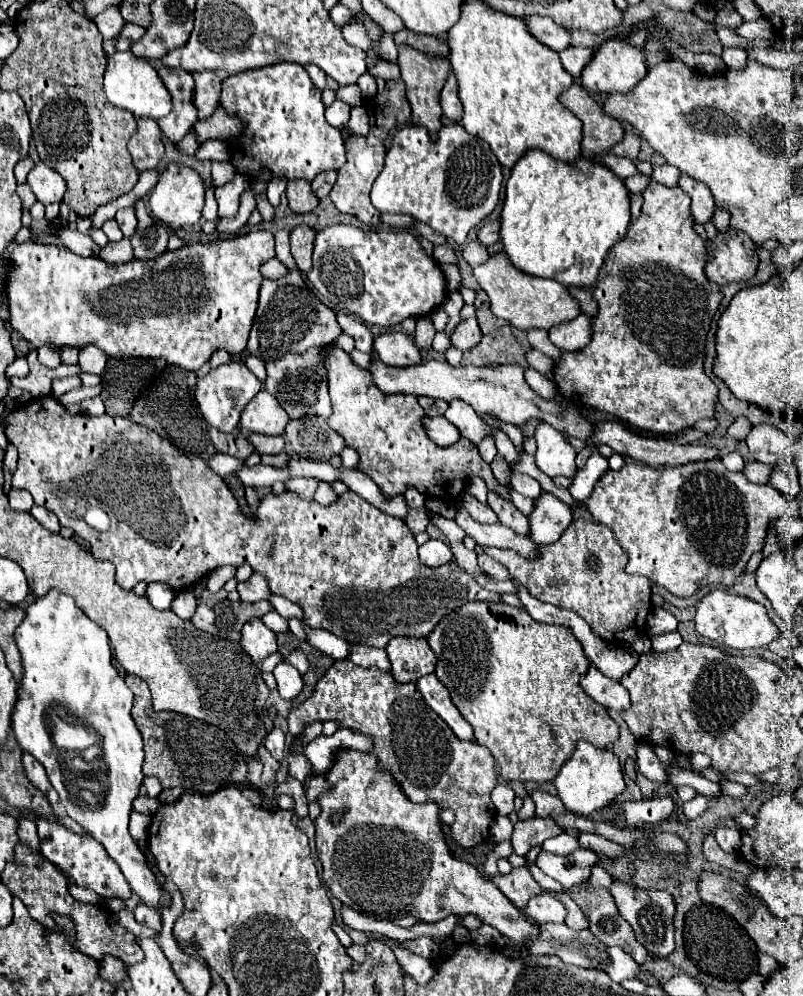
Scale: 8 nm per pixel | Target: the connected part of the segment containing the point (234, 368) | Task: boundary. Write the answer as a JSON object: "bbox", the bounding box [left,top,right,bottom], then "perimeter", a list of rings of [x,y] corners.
{"bbox":[195,361,263,433],"perimeter":[[[231,361],[227,365],[221,365],[217,369],[211,369],[211,373],[203,379],[199,379],[195,389],[195,399],[199,403],[199,409],[207,423],[223,433],[231,433],[239,427],[239,415],[243,407],[261,391],[263,383],[245,367],[241,361]]]}

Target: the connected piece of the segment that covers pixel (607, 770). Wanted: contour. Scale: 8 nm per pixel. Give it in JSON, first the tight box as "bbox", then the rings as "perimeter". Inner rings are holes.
{"bbox":[553,741,625,815],"perimeter":[[[579,741],[571,759],[561,767],[557,777],[553,779],[557,787],[557,795],[563,805],[579,815],[593,815],[605,809],[613,799],[617,799],[625,791],[621,763],[611,749],[593,747],[587,741]]]}

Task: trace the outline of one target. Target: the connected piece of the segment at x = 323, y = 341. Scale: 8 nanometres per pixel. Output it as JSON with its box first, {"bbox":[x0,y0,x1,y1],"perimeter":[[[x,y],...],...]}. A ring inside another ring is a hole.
{"bbox":[247,267,341,361],"perimeter":[[[291,267],[287,275],[279,277],[279,279],[263,279],[261,283],[261,291],[259,291],[259,307],[255,313],[255,321],[253,321],[253,329],[251,329],[251,337],[247,343],[247,351],[263,361],[273,361],[279,359],[285,353],[303,353],[309,347],[317,347],[317,345],[329,345],[333,343],[337,337],[341,335],[341,327],[337,325],[335,319],[335,311],[329,309],[327,305],[323,305],[313,291],[307,287],[303,275],[299,269]]]}

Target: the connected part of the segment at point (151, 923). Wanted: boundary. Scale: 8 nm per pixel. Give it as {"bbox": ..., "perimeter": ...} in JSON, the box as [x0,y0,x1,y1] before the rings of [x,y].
{"bbox":[135,903,161,931],"perimeter":[[[139,903],[139,905],[137,905],[137,909],[135,909],[135,919],[137,919],[137,923],[147,925],[147,927],[151,927],[151,929],[155,929],[155,931],[161,929],[161,915],[159,915],[159,911],[153,909],[153,907],[147,907],[145,903]]]}

